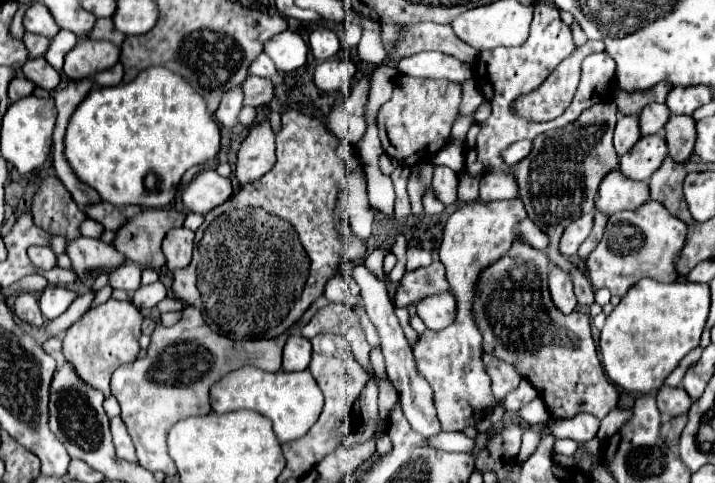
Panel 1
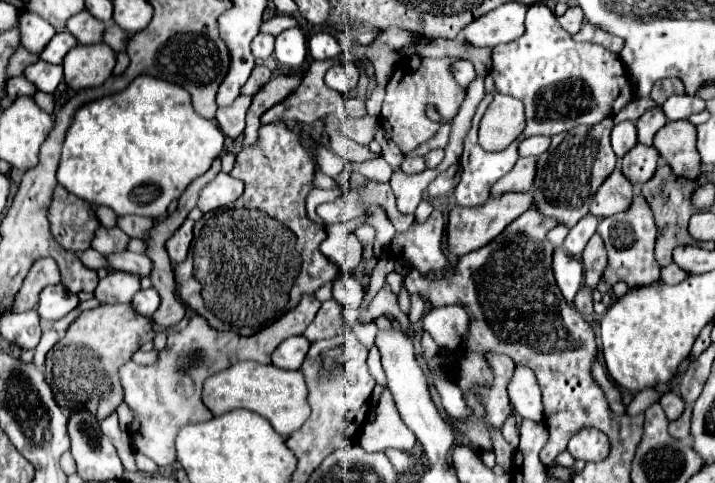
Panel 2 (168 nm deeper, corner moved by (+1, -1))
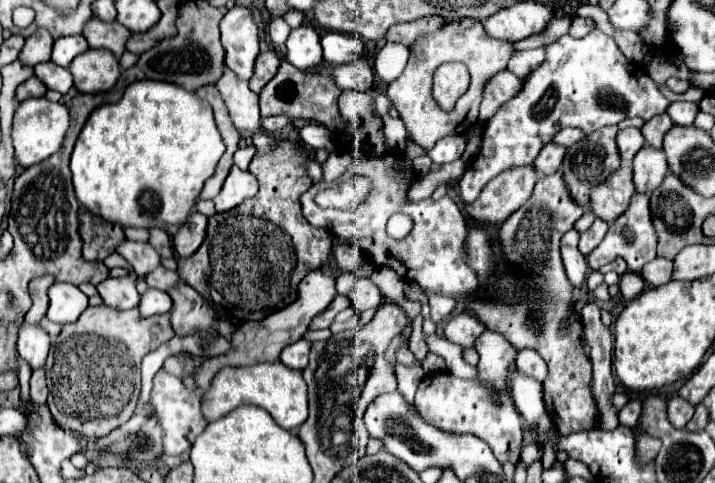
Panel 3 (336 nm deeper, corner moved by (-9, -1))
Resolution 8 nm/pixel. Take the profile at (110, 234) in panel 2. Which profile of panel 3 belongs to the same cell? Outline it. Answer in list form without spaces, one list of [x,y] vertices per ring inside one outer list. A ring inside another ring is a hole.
[[[126,240],[126,242],[122,242],[122,246],[116,252],[134,266],[134,272],[138,276],[146,276],[160,264],[160,256],[156,254],[156,250],[150,244]]]

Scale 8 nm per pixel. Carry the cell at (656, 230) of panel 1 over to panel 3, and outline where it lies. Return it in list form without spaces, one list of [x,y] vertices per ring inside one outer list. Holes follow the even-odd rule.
[[[642,192],[632,194],[628,210],[624,214],[620,214],[620,218],[616,218],[610,224],[610,230],[604,236],[604,240],[594,248],[594,252],[590,252],[588,264],[590,264],[592,270],[598,270],[600,266],[604,266],[604,264],[612,262],[614,258],[622,256],[632,272],[640,272],[646,262],[656,258],[656,240],[658,238],[656,238],[654,226],[650,222],[650,204],[648,202],[650,202],[648,194],[642,194]]]

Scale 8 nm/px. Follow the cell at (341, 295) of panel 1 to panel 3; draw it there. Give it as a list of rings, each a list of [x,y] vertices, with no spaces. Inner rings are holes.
[[[368,278],[356,280],[356,284],[350,290],[348,298],[350,298],[350,302],[352,302],[352,306],[354,306],[356,312],[364,312],[368,308],[378,308],[382,304],[382,292]]]

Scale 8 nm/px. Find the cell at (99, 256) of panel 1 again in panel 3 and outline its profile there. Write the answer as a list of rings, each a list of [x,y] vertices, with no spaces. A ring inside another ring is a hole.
[[[158,266],[156,270],[152,270],[146,276],[146,284],[148,284],[148,288],[170,292],[174,286],[180,284],[180,276],[176,272],[172,272],[172,270],[166,270],[164,266]]]

